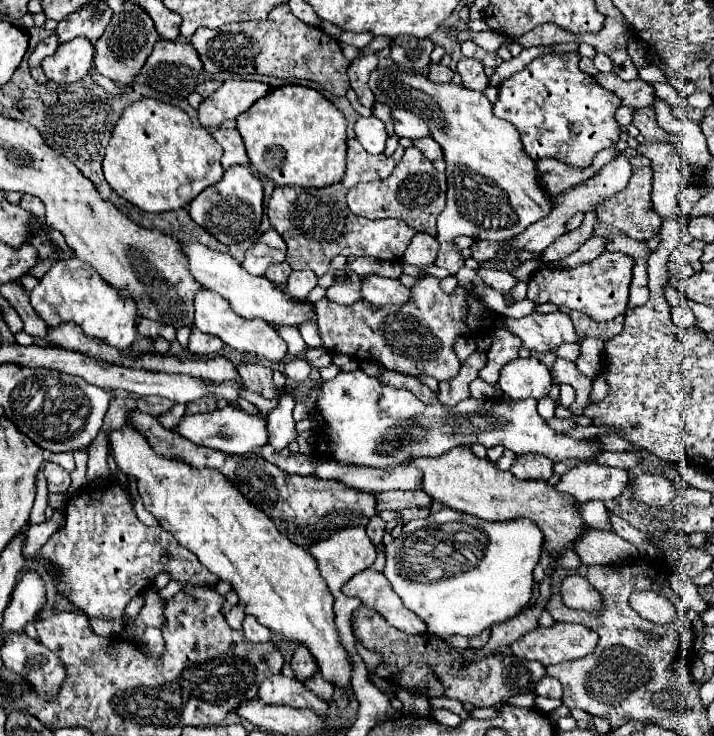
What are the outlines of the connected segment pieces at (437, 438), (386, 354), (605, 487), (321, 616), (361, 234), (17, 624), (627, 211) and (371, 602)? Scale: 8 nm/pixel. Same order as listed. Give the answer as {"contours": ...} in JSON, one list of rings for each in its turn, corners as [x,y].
{"contours":[[[[362,370],[356,372],[340,372],[334,380],[320,384],[320,394],[316,398],[316,408],[320,416],[324,418],[324,426],[318,430],[316,450],[320,454],[330,456],[342,466],[366,466],[366,468],[388,468],[388,466],[400,466],[408,464],[412,458],[420,456],[440,456],[448,452],[454,446],[472,446],[482,444],[486,448],[492,446],[504,446],[516,454],[544,454],[552,458],[554,462],[566,460],[566,458],[592,458],[600,454],[600,448],[596,444],[588,444],[588,440],[576,440],[558,434],[552,430],[546,420],[536,412],[536,400],[492,400],[492,398],[468,398],[462,400],[462,404],[456,404],[452,408],[436,402],[432,406],[420,402],[412,392],[392,388],[382,384],[376,378],[366,376]]],[[[424,276],[416,286],[412,286],[412,300],[402,306],[378,306],[376,308],[364,300],[358,300],[352,306],[340,306],[340,304],[328,300],[326,296],[314,304],[316,324],[318,324],[318,332],[322,336],[324,350],[330,350],[336,354],[346,354],[356,360],[376,360],[384,368],[398,370],[404,374],[428,374],[440,382],[450,380],[460,370],[460,360],[456,358],[454,348],[452,348],[454,340],[462,334],[470,336],[474,322],[476,322],[476,328],[482,322],[484,322],[484,326],[488,326],[488,322],[482,320],[484,310],[486,310],[486,304],[460,286],[456,288],[456,294],[452,294],[452,296],[444,294],[440,290],[440,280],[434,276]]],[[[580,464],[562,474],[556,490],[572,494],[580,502],[614,500],[628,486],[628,472],[598,464]]],[[[130,424],[122,426],[120,430],[112,432],[110,436],[112,456],[116,458],[122,472],[136,476],[138,492],[144,500],[146,510],[158,520],[158,524],[168,530],[184,548],[192,550],[198,560],[220,580],[226,580],[236,590],[240,604],[246,606],[246,614],[254,616],[266,628],[278,632],[282,638],[296,640],[306,644],[312,656],[318,662],[318,668],[326,680],[330,680],[336,688],[348,688],[352,678],[352,666],[346,658],[346,650],[340,644],[338,630],[334,624],[334,598],[318,572],[316,560],[310,556],[308,550],[292,544],[288,536],[280,534],[272,520],[258,512],[244,496],[234,488],[232,482],[224,480],[216,470],[194,470],[180,460],[166,460],[158,456],[150,444],[140,436]]],[[[356,138],[348,140],[348,158],[346,158],[346,174],[338,184],[324,186],[324,188],[300,188],[300,186],[278,186],[268,202],[268,220],[272,228],[284,238],[288,246],[286,262],[294,270],[310,268],[316,276],[322,276],[328,270],[328,264],[336,256],[358,258],[358,256],[372,256],[376,260],[386,262],[400,262],[404,250],[408,248],[412,236],[416,234],[404,220],[368,220],[352,214],[346,206],[346,192],[356,186],[358,182],[382,180],[388,178],[400,160],[404,148],[400,146],[394,156],[368,154]]],[[[26,572],[20,576],[10,606],[4,612],[4,632],[22,632],[26,622],[32,622],[38,618],[40,608],[46,602],[44,582],[40,580],[38,572]]],[[[650,168],[632,170],[628,186],[624,190],[620,190],[618,194],[606,198],[604,204],[600,204],[596,208],[598,220],[610,228],[624,232],[626,236],[630,236],[634,240],[650,240],[654,234],[660,232],[660,226],[662,226],[662,218],[656,216],[656,212],[650,204],[650,186],[652,186],[652,170]]],[[[372,568],[358,572],[356,576],[352,576],[352,580],[348,580],[348,584],[344,584],[342,592],[346,596],[360,598],[364,606],[376,610],[394,628],[406,634],[426,634],[424,622],[414,612],[404,608],[382,572],[376,572]]]]}

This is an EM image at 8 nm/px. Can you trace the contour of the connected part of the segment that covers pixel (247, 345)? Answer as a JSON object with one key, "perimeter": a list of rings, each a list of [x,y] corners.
{"perimeter":[[[210,290],[196,292],[194,310],[196,310],[196,328],[200,332],[218,336],[226,346],[236,348],[240,352],[252,352],[252,354],[264,356],[272,362],[278,362],[286,356],[288,348],[286,348],[284,340],[278,336],[278,332],[272,326],[268,326],[268,322],[264,322],[264,320],[244,320],[242,316],[236,316],[232,312],[230,304],[226,304],[226,300],[220,298],[216,292],[210,292]]]}

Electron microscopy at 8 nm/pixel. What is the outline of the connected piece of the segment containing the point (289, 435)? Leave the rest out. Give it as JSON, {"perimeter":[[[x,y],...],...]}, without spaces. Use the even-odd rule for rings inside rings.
{"perimeter":[[[286,392],[278,400],[278,406],[268,414],[268,442],[276,450],[286,448],[288,442],[296,438],[296,430],[294,430],[296,422],[292,418],[294,404],[296,404],[294,396],[290,392]]]}

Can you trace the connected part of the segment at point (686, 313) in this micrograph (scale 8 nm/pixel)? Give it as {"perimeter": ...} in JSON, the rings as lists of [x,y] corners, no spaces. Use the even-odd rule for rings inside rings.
{"perimeter":[[[678,304],[670,312],[672,312],[672,320],[674,320],[676,326],[688,328],[688,326],[694,324],[694,314],[692,314],[692,310],[690,310],[688,304]]]}

